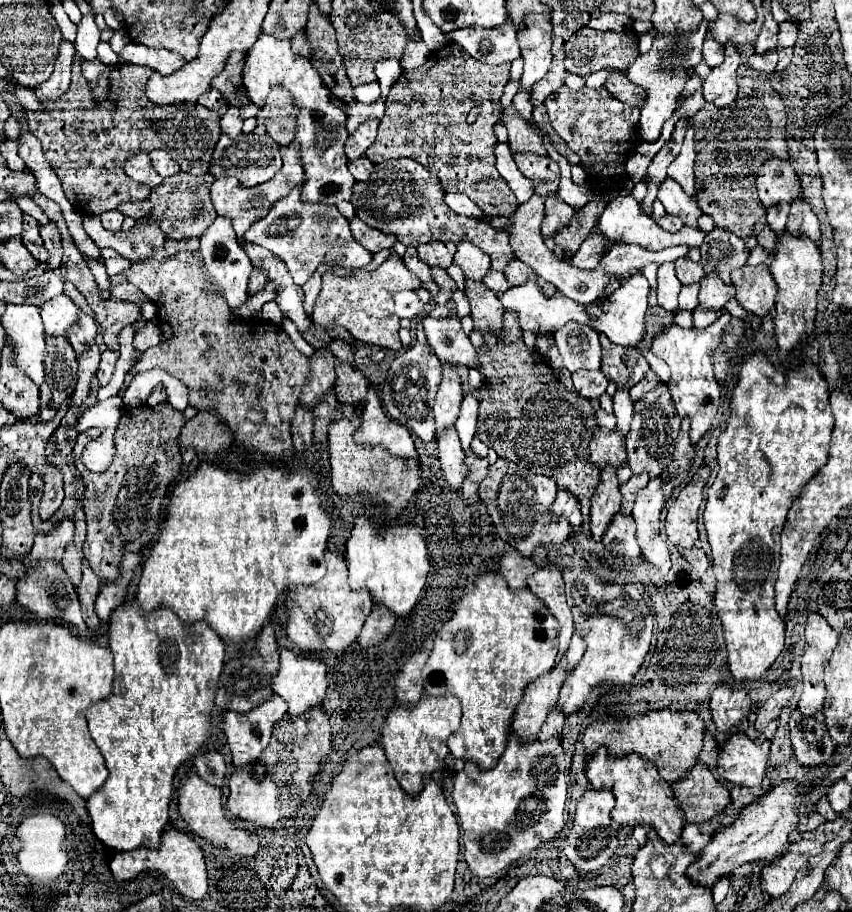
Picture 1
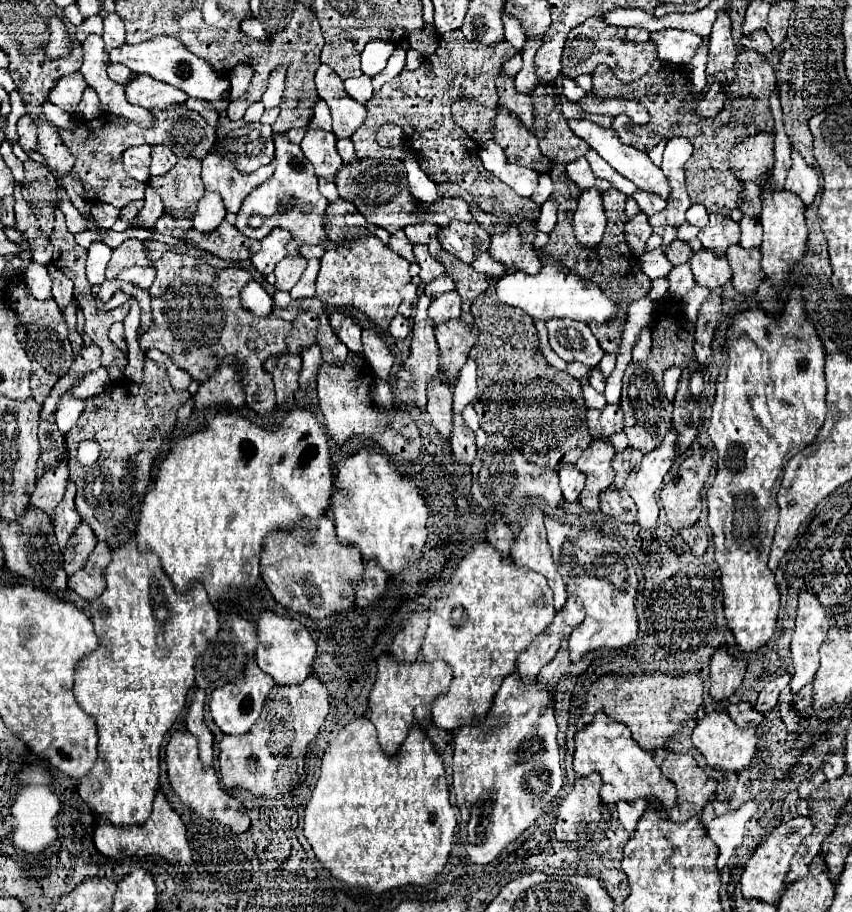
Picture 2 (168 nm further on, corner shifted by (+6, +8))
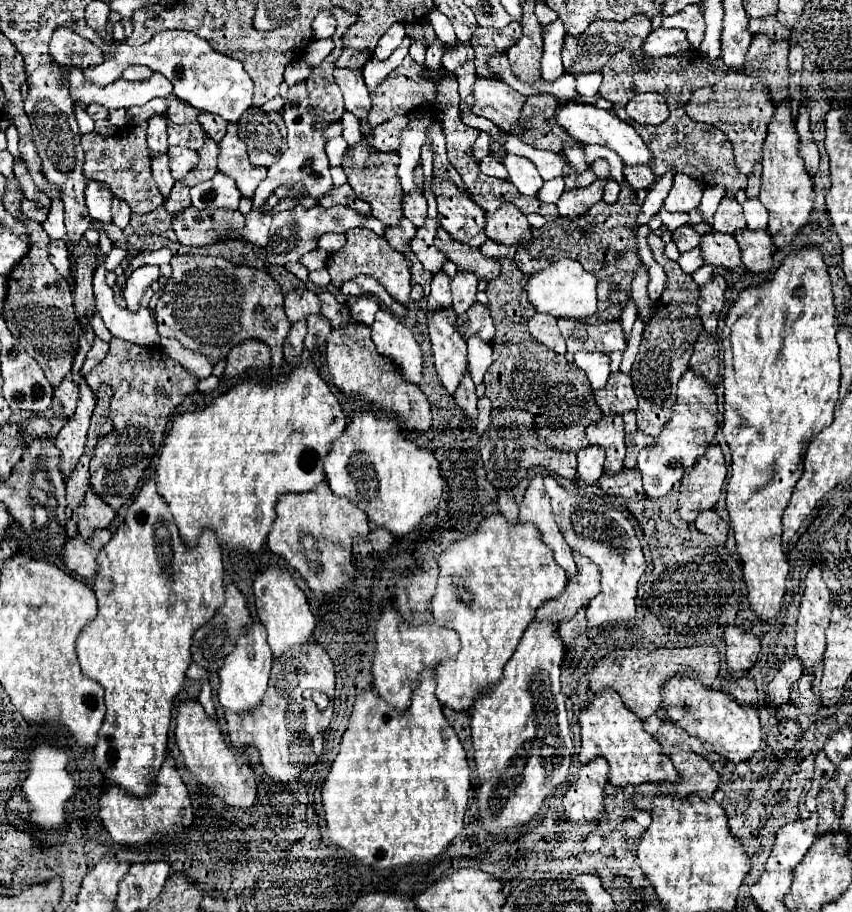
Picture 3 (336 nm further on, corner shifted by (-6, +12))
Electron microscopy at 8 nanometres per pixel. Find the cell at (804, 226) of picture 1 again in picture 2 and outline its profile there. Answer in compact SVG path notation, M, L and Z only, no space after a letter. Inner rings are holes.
M793 151L793 165L787 173L787 181L785 181L785 191L795 193L797 197L801 197L801 201L805 203L805 207L813 205L813 199L819 191L819 175L815 173L815 169L811 169L803 157Z

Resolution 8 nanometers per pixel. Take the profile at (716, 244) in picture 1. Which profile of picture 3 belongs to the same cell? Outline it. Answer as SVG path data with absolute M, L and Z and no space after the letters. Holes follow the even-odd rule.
M723 197L713 217L713 229L719 233L733 235L737 229L745 229L745 217L741 205L733 197Z

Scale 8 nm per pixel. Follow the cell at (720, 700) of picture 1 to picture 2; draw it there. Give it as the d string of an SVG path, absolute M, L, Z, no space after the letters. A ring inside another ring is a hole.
M721 647L715 651L709 667L711 667L709 693L711 693L713 701L723 701L723 699L729 699L737 691L737 687L743 681L747 665L745 665L745 661L735 661L725 651L725 647Z

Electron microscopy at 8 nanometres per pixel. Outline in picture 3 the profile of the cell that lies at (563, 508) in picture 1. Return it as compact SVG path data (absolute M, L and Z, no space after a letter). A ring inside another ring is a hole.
M597 445L585 447L579 455L579 465L577 465L577 475L585 483L597 483L597 479L603 475L603 463L605 463L605 451Z

